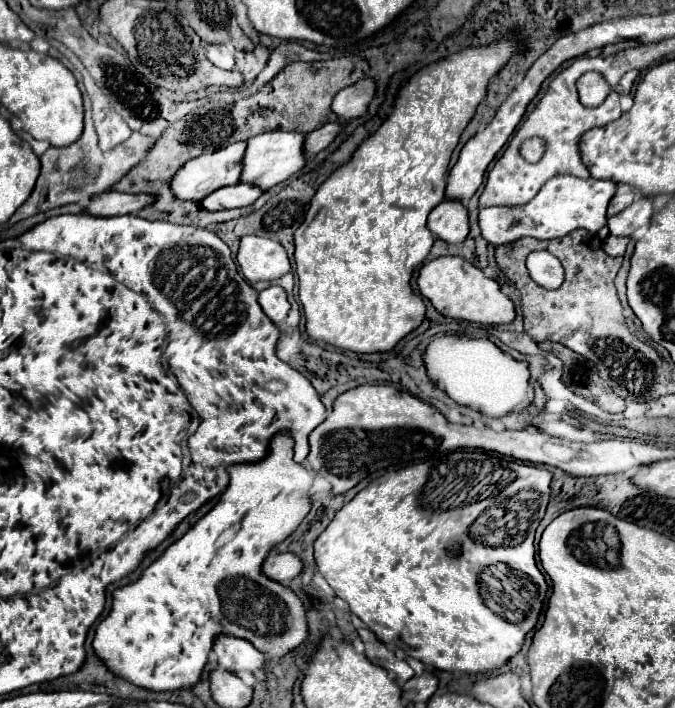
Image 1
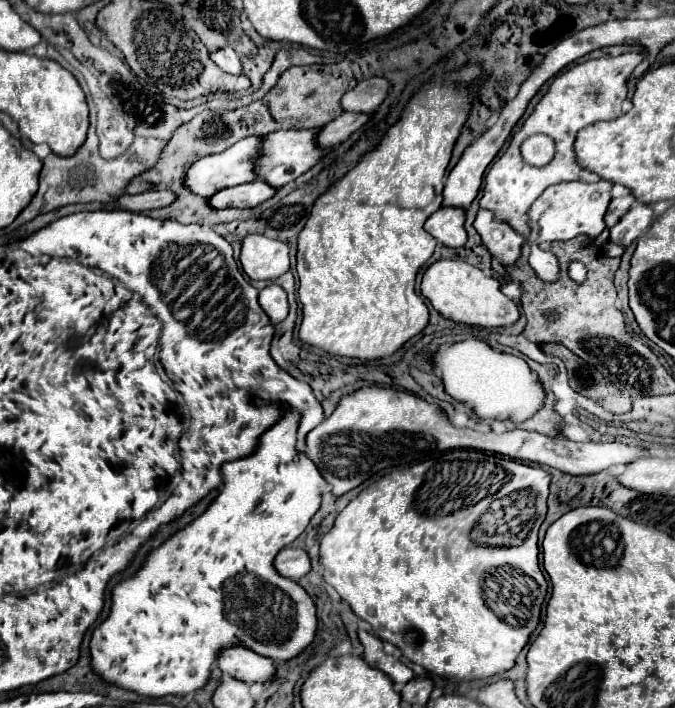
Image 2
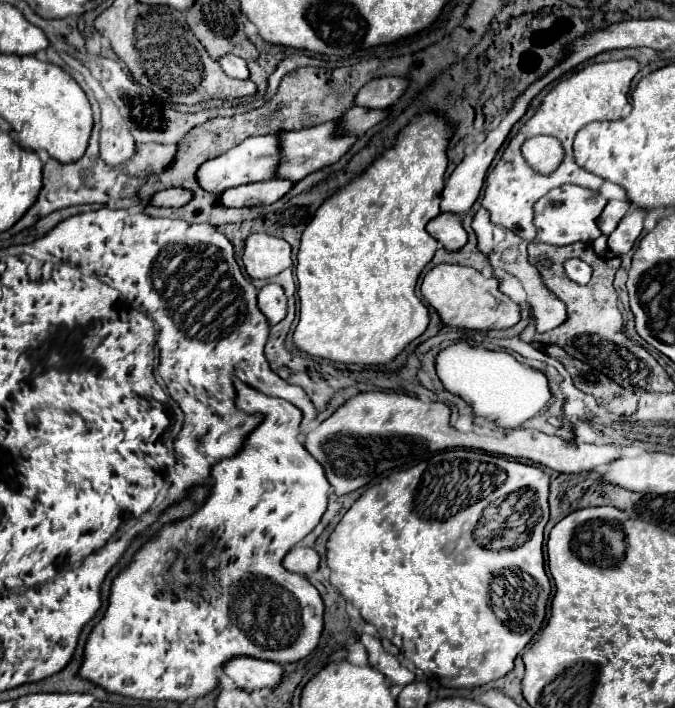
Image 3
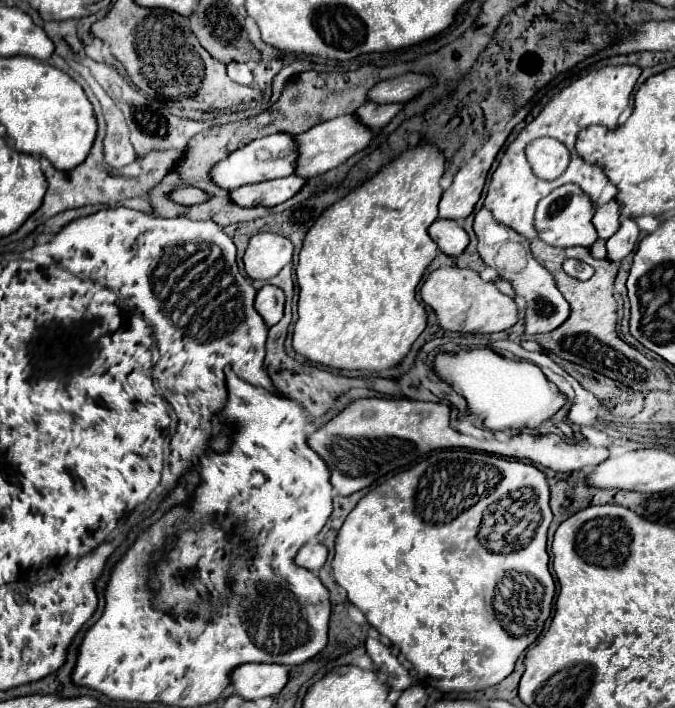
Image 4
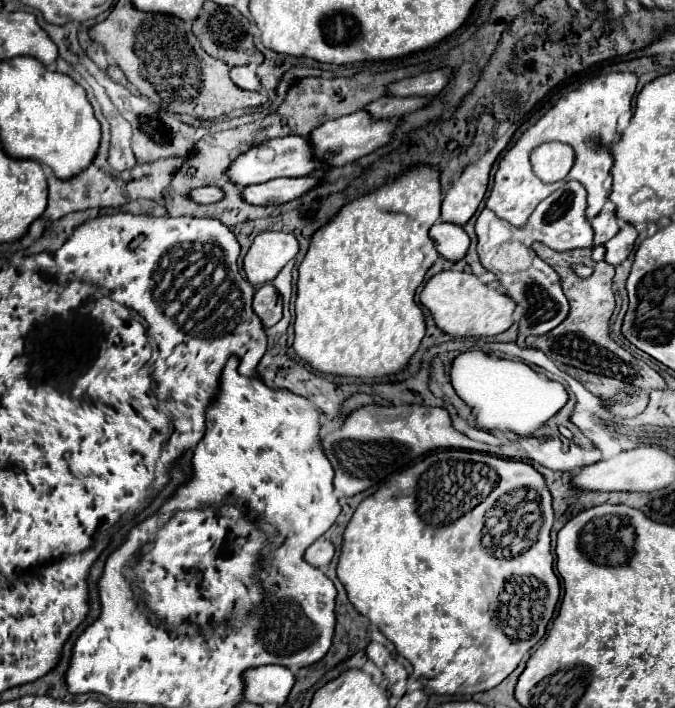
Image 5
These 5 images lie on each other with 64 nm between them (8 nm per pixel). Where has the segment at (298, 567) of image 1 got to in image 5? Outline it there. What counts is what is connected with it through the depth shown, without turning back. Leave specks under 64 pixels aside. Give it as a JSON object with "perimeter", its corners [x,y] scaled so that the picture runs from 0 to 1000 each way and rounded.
{"perimeter":[[[471,760],[468,766],[462,766],[462,771],[456,771],[456,777],[450,780],[450,791],[459,799],[471,799],[474,805],[486,802],[492,785],[495,785],[495,771],[480,760]]]}

